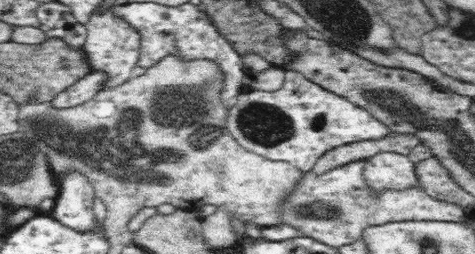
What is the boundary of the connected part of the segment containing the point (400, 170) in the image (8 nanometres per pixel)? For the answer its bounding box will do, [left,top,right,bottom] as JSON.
[365,152,419,192]

